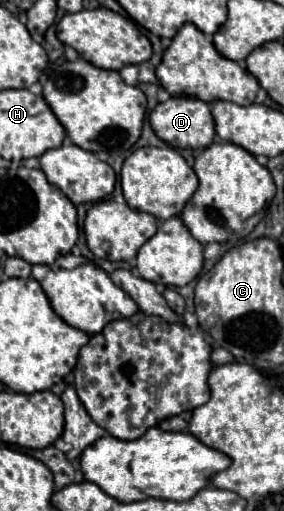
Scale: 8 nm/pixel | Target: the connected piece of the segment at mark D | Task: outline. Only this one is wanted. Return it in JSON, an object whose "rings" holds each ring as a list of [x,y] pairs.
{"rings":[[[169,97],[151,111],[149,123],[155,135],[175,149],[205,149],[215,139],[215,121],[211,117],[209,105],[193,97]]]}

